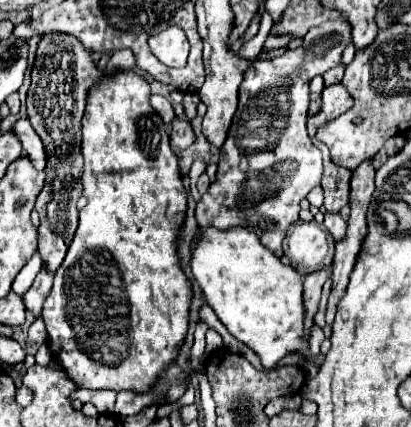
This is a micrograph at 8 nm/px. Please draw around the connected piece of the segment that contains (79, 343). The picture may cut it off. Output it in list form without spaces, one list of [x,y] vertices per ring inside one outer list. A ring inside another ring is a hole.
[[[133,70],[103,76],[99,86],[95,86],[91,90],[89,100],[87,100],[87,110],[85,110],[85,116],[83,116],[81,152],[83,152],[83,158],[85,158],[85,170],[83,170],[81,182],[83,182],[83,194],[87,196],[89,202],[79,212],[79,228],[75,232],[75,238],[73,238],[73,242],[67,250],[67,256],[65,256],[63,264],[55,272],[53,288],[51,288],[51,294],[45,300],[43,316],[41,316],[45,326],[47,326],[47,346],[53,354],[53,358],[55,358],[55,362],[59,362],[61,370],[65,370],[65,374],[79,388],[115,390],[115,392],[131,390],[131,392],[137,392],[137,394],[149,392],[157,384],[159,376],[167,370],[167,366],[179,356],[179,350],[181,350],[181,346],[185,342],[185,336],[187,336],[187,330],[189,330],[189,308],[191,308],[191,300],[193,300],[193,284],[189,282],[183,268],[179,266],[179,232],[181,232],[185,212],[187,212],[187,194],[185,194],[185,186],[181,182],[177,154],[175,154],[175,150],[171,148],[171,142],[169,142],[167,126],[163,124],[159,114],[151,108],[149,96],[151,96],[149,84],[139,74],[135,74]]]

